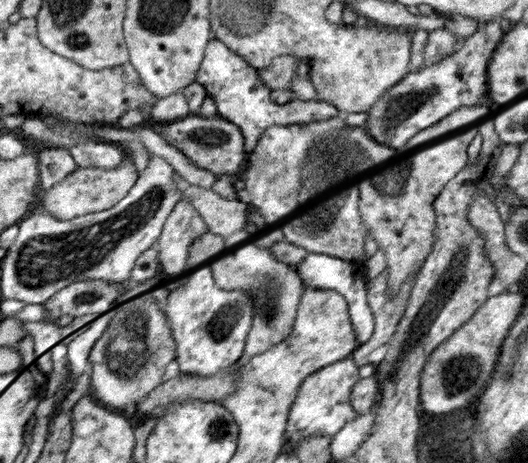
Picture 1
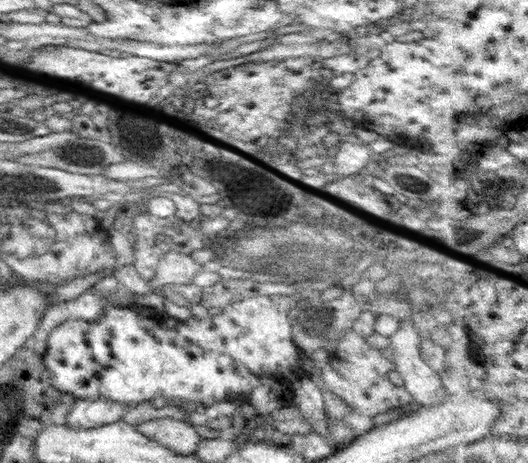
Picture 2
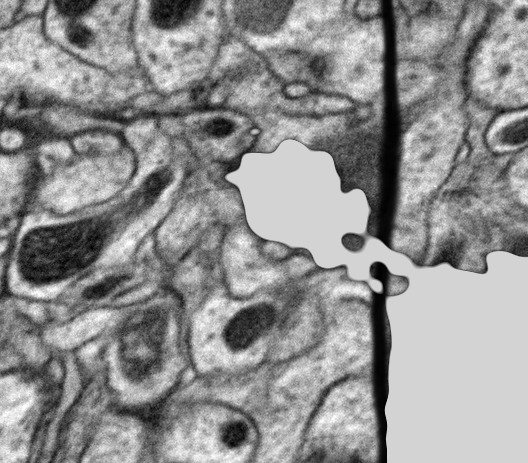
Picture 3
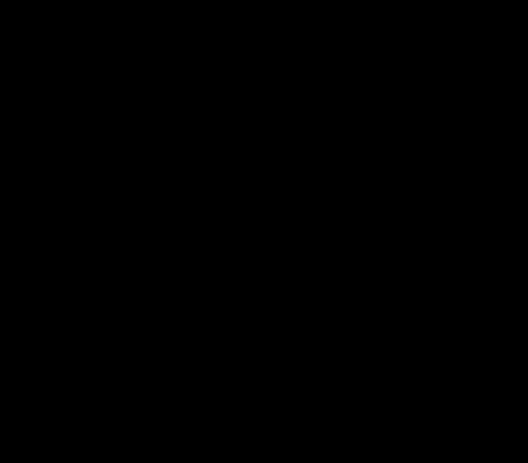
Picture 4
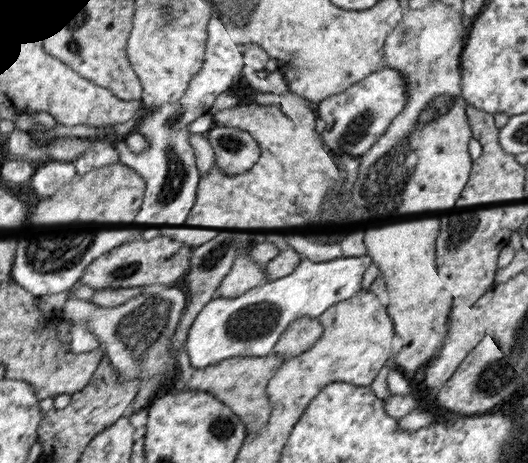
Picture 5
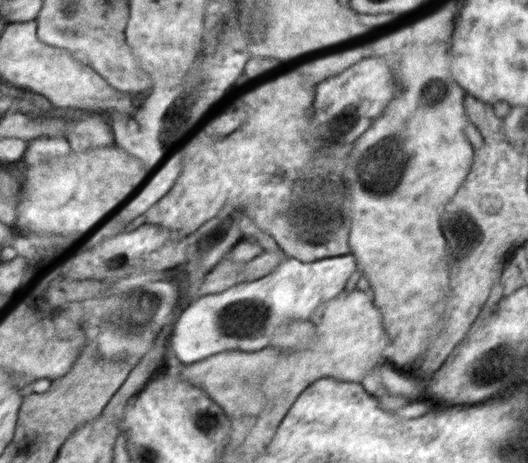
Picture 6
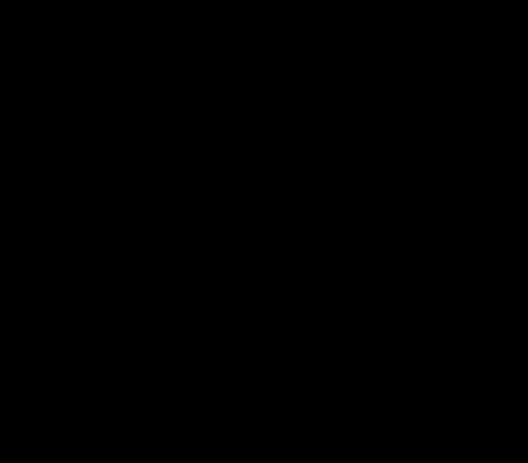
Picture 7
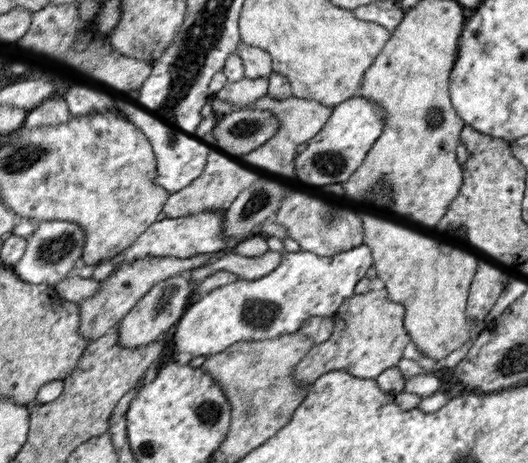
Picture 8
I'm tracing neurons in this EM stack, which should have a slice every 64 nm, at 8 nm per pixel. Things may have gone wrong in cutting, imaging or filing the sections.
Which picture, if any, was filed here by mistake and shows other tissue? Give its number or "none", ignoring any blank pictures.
2

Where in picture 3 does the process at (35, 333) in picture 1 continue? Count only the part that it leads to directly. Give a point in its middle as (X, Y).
(143, 356)

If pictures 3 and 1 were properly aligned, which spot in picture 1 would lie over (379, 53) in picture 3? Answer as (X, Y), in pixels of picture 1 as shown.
(365, 59)

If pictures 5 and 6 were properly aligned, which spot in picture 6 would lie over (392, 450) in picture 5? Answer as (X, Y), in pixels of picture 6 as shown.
(380, 442)

